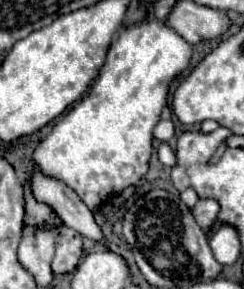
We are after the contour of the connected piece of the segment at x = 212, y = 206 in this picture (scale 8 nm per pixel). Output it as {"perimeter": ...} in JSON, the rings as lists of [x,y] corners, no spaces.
{"perimeter":[[[209,198],[209,200],[199,200],[197,206],[193,208],[193,216],[195,216],[197,224],[199,224],[205,232],[211,228],[213,220],[217,218],[217,214],[219,214],[219,202],[213,200],[213,198]]]}

